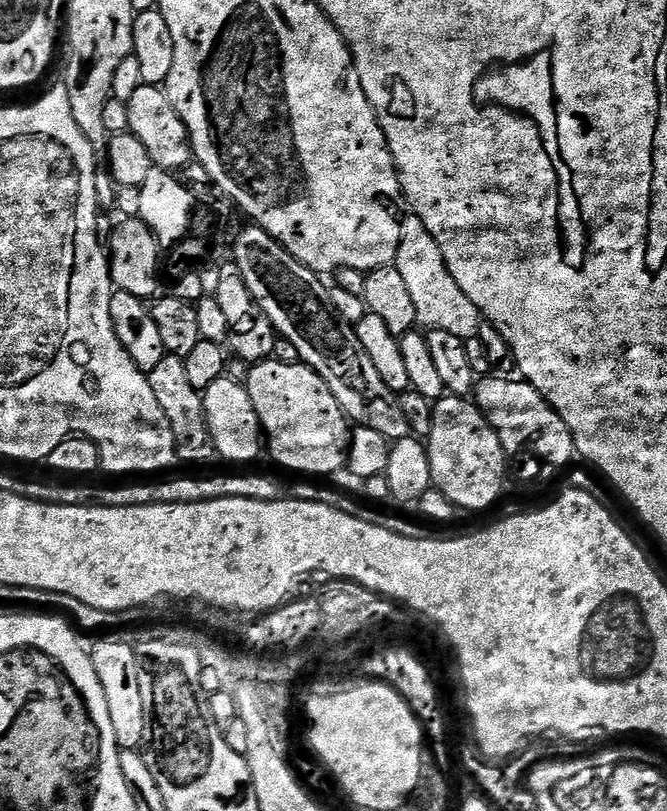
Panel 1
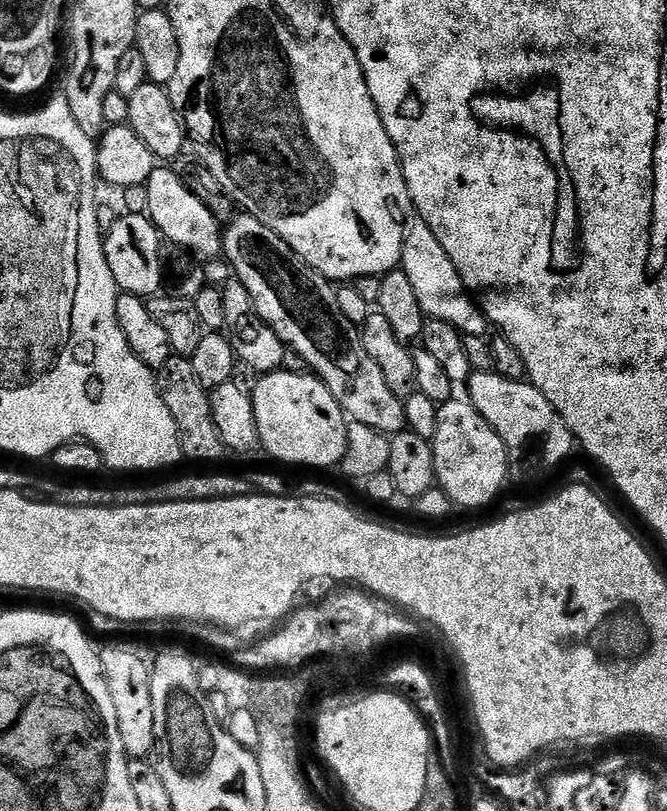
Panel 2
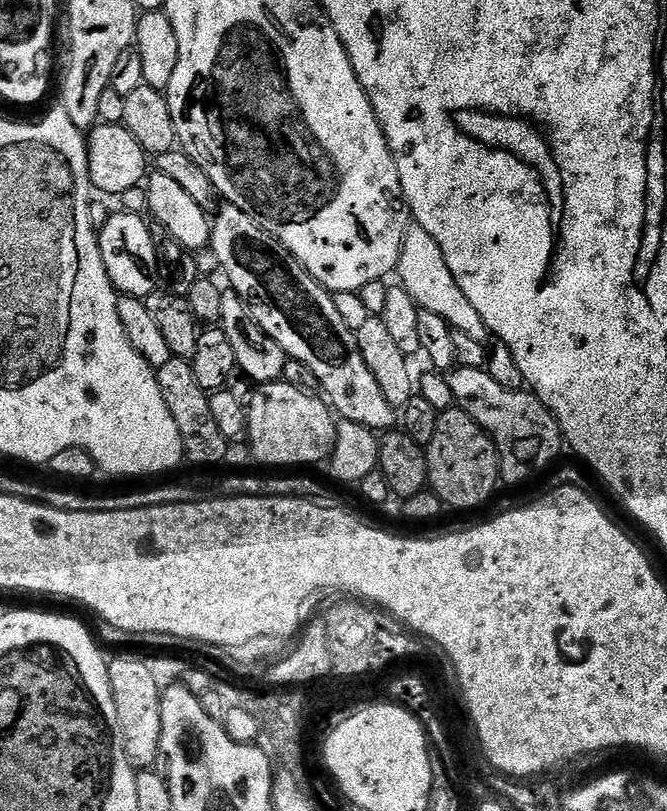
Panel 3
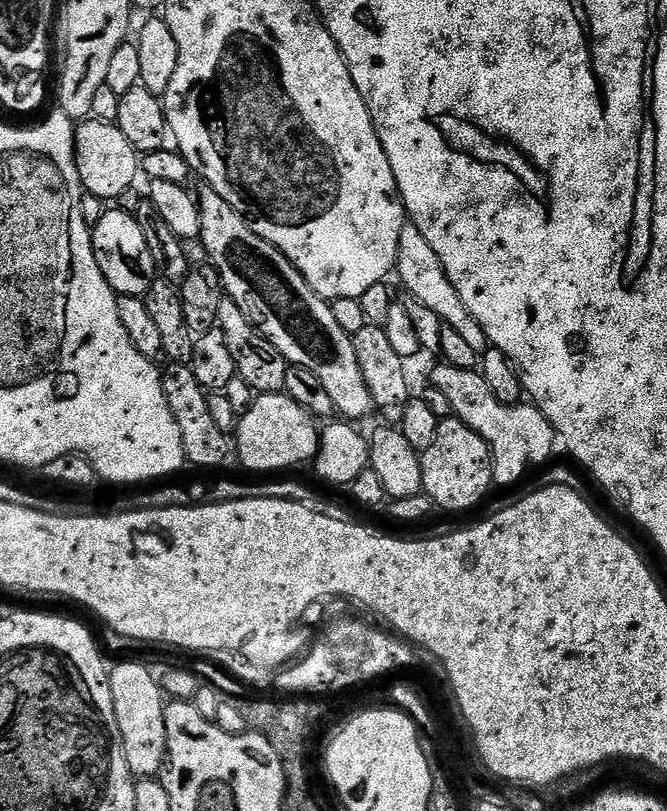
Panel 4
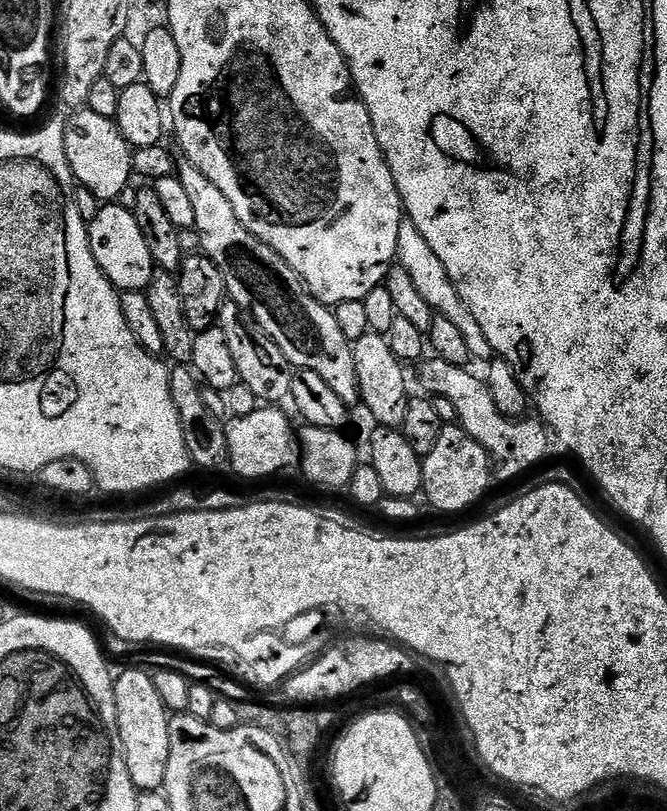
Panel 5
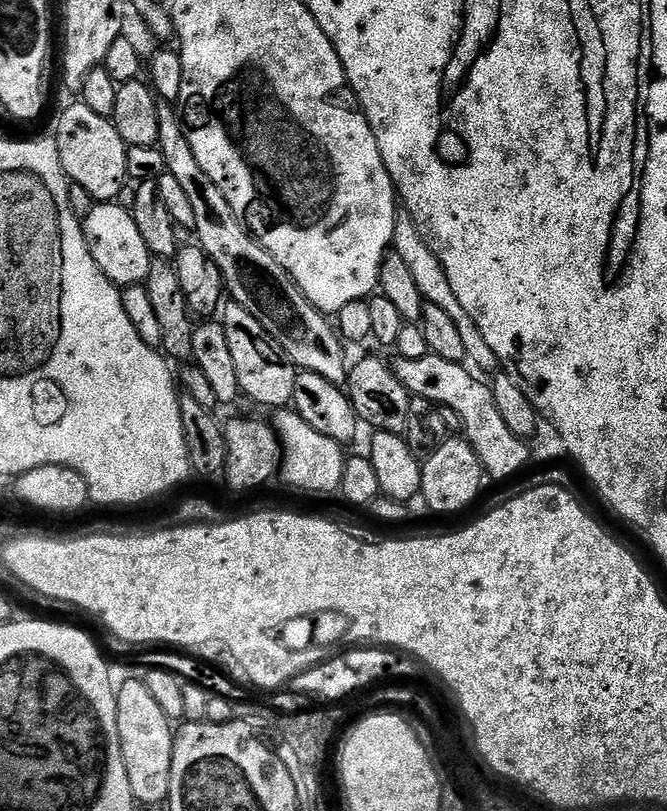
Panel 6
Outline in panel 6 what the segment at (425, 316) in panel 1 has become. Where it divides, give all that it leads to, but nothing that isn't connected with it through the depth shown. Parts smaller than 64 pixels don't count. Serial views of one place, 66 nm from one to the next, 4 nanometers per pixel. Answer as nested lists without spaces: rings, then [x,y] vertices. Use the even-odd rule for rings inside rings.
[[[401,211],[396,217],[392,248],[398,254],[402,254],[402,259],[406,262],[414,282],[418,282],[418,290],[424,296],[425,301],[444,310],[447,317],[454,322],[455,329],[458,330],[465,347],[467,363],[477,373],[495,373],[498,365],[494,350],[490,350],[490,346],[486,346],[486,338],[482,338],[482,334],[478,334],[478,326],[474,326],[474,318],[470,318],[470,314],[466,314],[466,310],[462,310],[462,302],[458,302],[458,298],[454,298],[454,290],[450,290],[450,278],[446,278],[446,270],[442,270],[442,262],[438,262],[438,258],[432,253],[430,246],[426,246],[422,234],[416,229],[416,224],[412,221],[412,215],[409,212]]]

